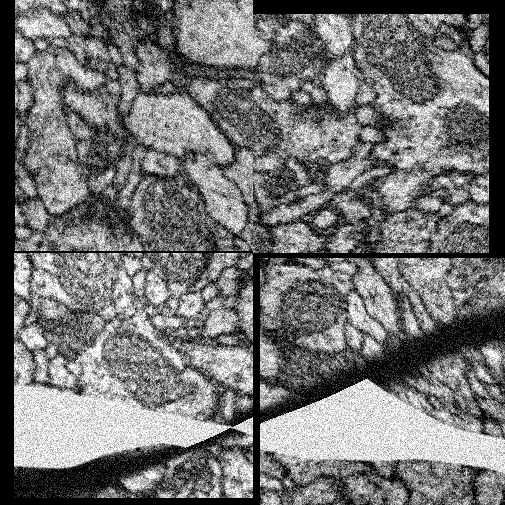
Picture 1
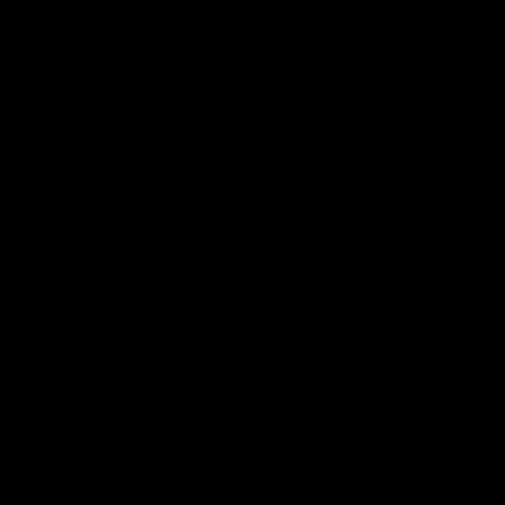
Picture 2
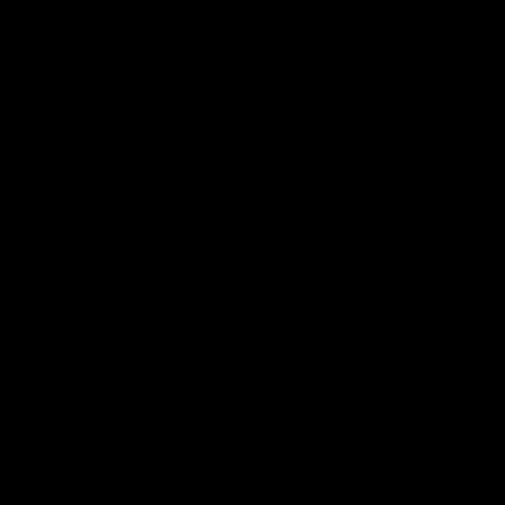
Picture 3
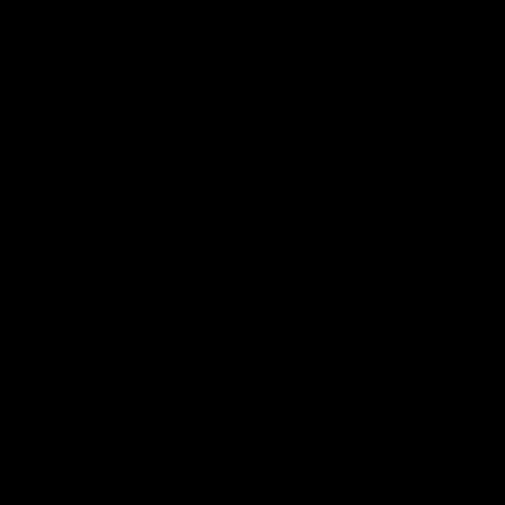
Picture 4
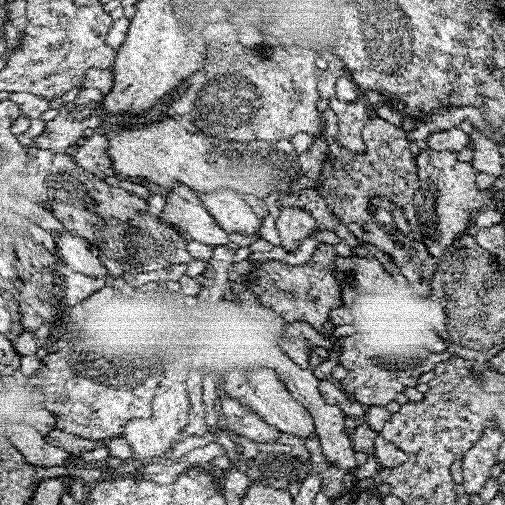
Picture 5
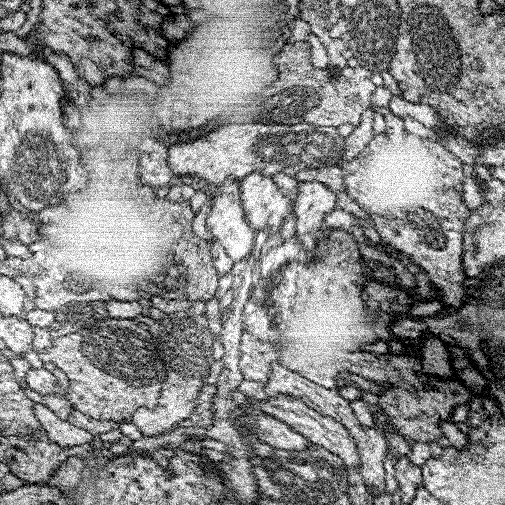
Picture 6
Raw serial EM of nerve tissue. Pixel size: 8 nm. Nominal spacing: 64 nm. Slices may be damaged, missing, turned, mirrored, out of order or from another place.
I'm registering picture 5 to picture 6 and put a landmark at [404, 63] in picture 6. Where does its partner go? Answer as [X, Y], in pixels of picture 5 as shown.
[352, 44]

